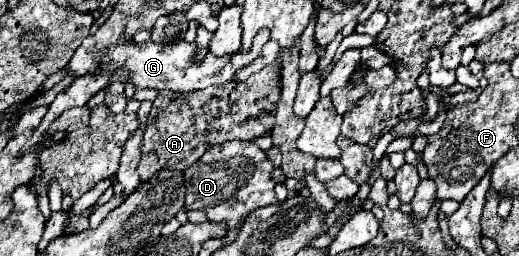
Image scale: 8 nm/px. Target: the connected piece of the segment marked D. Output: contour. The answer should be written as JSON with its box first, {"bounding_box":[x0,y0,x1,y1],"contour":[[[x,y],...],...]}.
{"bounding_box":[183,141,277,229],"contour":[[[227,141],[215,145],[203,155],[203,159],[199,159],[199,163],[193,163],[183,173],[187,187],[185,209],[201,209],[211,221],[225,221],[229,229],[235,229],[249,211],[267,207],[267,203],[277,203],[271,171],[273,163],[253,141]]]}

